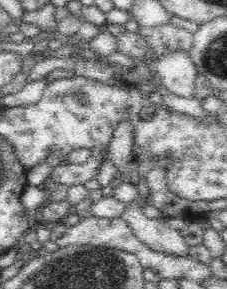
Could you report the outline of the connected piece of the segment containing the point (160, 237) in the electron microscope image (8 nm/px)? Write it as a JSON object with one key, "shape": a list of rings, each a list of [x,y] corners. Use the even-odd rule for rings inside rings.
{"shape":[[[141,197],[127,206],[121,218],[129,224],[137,238],[149,248],[172,254],[173,256],[188,256],[190,246],[185,243],[179,230],[169,227],[165,220],[151,220],[144,216]]]}

